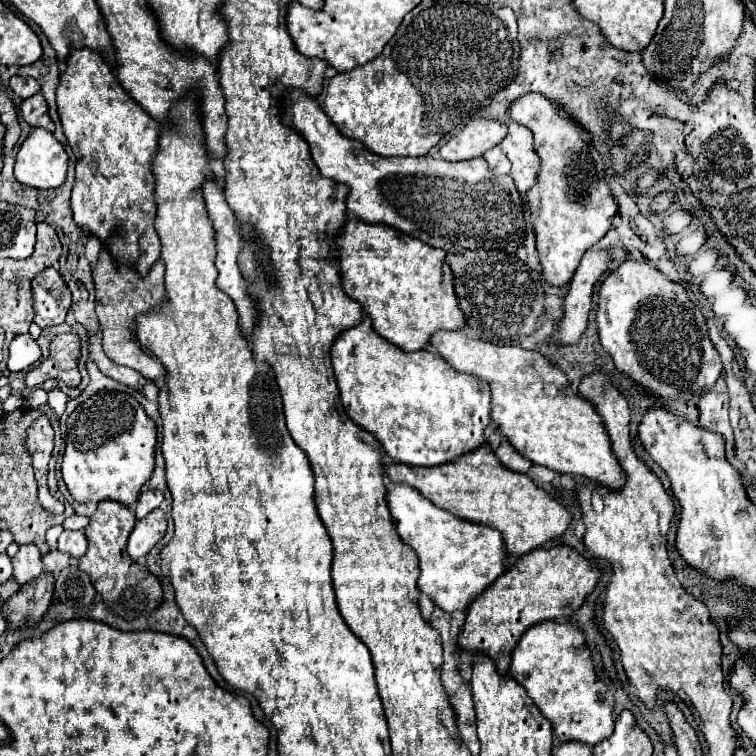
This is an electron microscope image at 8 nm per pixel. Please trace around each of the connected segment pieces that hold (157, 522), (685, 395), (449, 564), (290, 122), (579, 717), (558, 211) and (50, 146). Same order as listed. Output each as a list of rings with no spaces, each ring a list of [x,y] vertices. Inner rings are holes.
[[[161,508],[153,510],[151,514],[147,514],[145,518],[135,522],[135,528],[129,536],[129,546],[127,552],[133,560],[139,560],[141,556],[145,556],[163,536],[167,530],[167,520]]]
[[[627,260],[605,278],[599,290],[597,328],[617,370],[663,400],[697,400],[721,376],[723,364],[709,340],[701,310],[689,300],[681,284],[671,282],[649,260]]]
[[[389,482],[385,498],[393,524],[399,530],[399,538],[419,556],[419,590],[427,594],[441,610],[465,610],[485,588],[505,574],[503,560],[507,552],[497,530],[455,518],[453,514],[437,508],[417,488],[405,482]]]
[[[291,92],[285,98],[285,126],[297,130],[311,146],[313,162],[319,168],[321,176],[349,186],[347,210],[353,212],[363,222],[387,224],[409,236],[415,236],[433,248],[443,248],[451,254],[461,254],[465,250],[505,250],[507,254],[517,254],[519,246],[525,242],[525,218],[523,218],[523,200],[515,188],[513,178],[499,176],[489,172],[485,158],[475,158],[469,162],[447,162],[441,158],[421,156],[421,158],[383,158],[371,154],[363,144],[353,142],[339,134],[339,130],[329,122],[321,106],[305,96],[305,92]]]
[[[545,620],[539,624],[533,624],[519,640],[511,654],[511,676],[527,690],[529,698],[539,706],[545,718],[553,722],[555,738],[557,742],[583,742],[587,746],[595,746],[603,738],[609,738],[613,734],[613,694],[611,690],[597,678],[595,666],[591,660],[591,652],[585,644],[583,630],[571,622],[555,622]]]
[[[529,92],[517,98],[509,108],[509,116],[527,126],[535,136],[535,152],[541,158],[541,172],[537,184],[525,198],[535,224],[543,278],[547,284],[561,288],[571,282],[581,256],[607,234],[613,216],[617,214],[617,204],[605,182],[601,154],[581,136],[579,126],[561,116],[543,94]]]
[[[35,128],[21,144],[15,178],[33,188],[57,188],[65,182],[67,152],[49,130]]]

